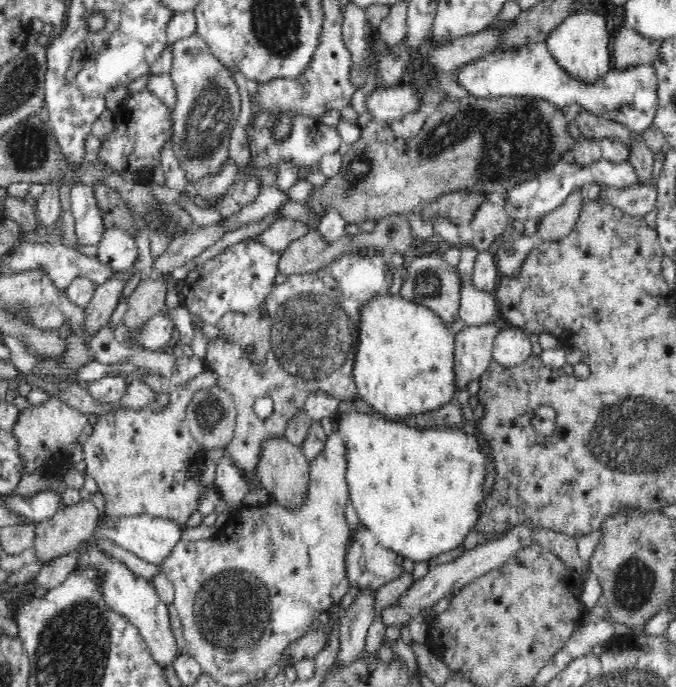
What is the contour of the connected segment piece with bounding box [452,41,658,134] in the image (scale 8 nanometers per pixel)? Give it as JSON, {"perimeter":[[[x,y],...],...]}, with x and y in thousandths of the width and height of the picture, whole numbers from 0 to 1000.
{"perimeter":[[[806,60],[777,68],[728,74],[669,105],[672,116],[698,141],[793,141],[814,147],[827,159],[857,151],[882,169],[916,178],[933,192],[947,195],[964,183],[973,154],[973,118],[966,95],[947,93],[926,100],[902,102],[879,122],[855,119],[825,96]]]}

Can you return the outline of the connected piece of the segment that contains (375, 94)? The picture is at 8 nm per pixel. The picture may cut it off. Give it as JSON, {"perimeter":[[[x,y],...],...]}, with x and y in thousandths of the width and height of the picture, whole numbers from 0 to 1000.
{"perimeter":[[[596,119],[570,131],[553,131],[540,148],[552,175],[578,180],[598,166],[621,160],[624,157],[621,144],[620,134]]]}

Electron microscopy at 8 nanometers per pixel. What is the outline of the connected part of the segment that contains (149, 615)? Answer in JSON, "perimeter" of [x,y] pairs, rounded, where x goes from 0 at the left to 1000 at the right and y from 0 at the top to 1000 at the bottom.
{"perimeter":[[[126,787],[117,801],[111,825],[115,828],[118,822],[126,822],[133,818],[145,822],[149,830],[158,833],[154,847],[154,869],[160,875],[161,885],[179,892],[195,910],[204,914],[210,929],[216,933],[223,958],[235,969],[243,972],[246,967],[257,967],[257,961],[263,955],[263,945],[257,924],[254,924],[254,916],[251,916],[249,881],[235,872],[225,847],[219,847],[210,838],[201,838],[198,833],[189,830],[186,821],[169,814],[157,803],[151,803],[139,798],[139,795],[130,793],[130,787]]]}

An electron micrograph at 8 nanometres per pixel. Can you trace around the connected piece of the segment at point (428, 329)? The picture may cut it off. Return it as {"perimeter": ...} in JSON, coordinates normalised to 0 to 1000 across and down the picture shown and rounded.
{"perimeter":[[[562,428],[550,432],[533,451],[533,493],[521,541],[528,562],[528,585],[547,588],[552,597],[570,610],[599,616],[601,610],[648,597],[663,585],[675,584],[675,579],[670,579],[673,489],[667,486],[663,472],[636,450],[589,429]]]}

